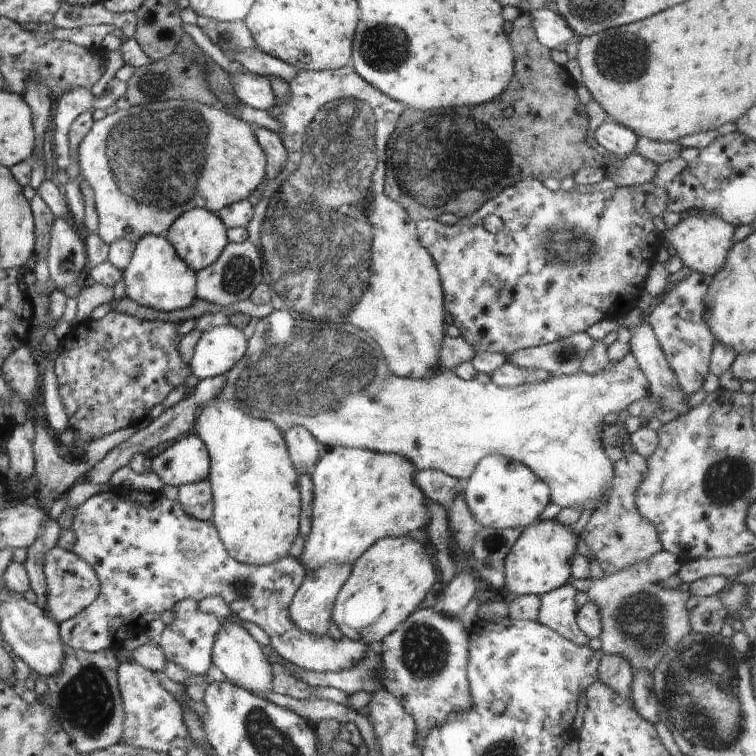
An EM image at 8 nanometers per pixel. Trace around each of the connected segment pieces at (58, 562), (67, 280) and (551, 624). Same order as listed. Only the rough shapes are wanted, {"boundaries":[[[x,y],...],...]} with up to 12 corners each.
{"boundaries":[[[72,551],[45,554],[48,616],[58,625],[99,593],[95,570]],[[54,217],[48,250],[50,279],[61,289],[87,262],[84,237]],[[568,582],[541,596],[537,621],[577,645],[590,639],[576,620]]]}

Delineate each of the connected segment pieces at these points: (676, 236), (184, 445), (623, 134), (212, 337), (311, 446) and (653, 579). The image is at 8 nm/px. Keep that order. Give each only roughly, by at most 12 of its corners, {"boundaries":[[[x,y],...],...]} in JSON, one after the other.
{"boundaries":[[[690,212],[662,233],[690,272],[725,265],[735,227]],[[193,431],[147,461],[166,486],[199,483],[209,452]],[[606,119],[591,138],[610,154],[635,152],[638,135]],[[234,325],[203,332],[190,360],[198,380],[227,373],[247,349]],[[304,427],[283,435],[296,472],[311,475],[323,453]],[[679,557],[592,579],[604,654],[652,672],[692,632]]]}

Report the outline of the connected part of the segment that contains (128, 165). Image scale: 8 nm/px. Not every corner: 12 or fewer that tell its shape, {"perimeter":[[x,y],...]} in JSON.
{"perimeter":[[192,99],[80,142],[107,245],[265,179],[252,124]]}

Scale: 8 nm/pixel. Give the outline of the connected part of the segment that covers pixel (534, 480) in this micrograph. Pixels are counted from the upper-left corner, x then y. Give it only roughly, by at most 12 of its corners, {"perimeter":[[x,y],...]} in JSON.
{"perimeter":[[502,455],[480,460],[463,495],[479,528],[525,529],[550,487]]}

